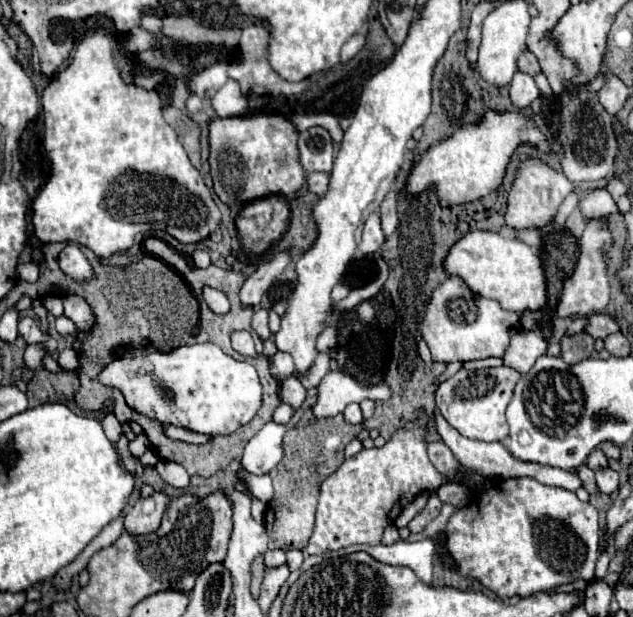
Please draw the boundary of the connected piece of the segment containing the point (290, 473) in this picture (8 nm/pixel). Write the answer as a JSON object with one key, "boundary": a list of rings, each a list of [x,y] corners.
{"boundary":[[[341,414],[319,418],[305,428],[289,428],[283,438],[283,460],[269,472],[275,496],[265,512],[269,548],[303,550],[315,528],[315,510],[321,482],[345,462],[345,446],[357,438],[363,424],[347,424]]]}

